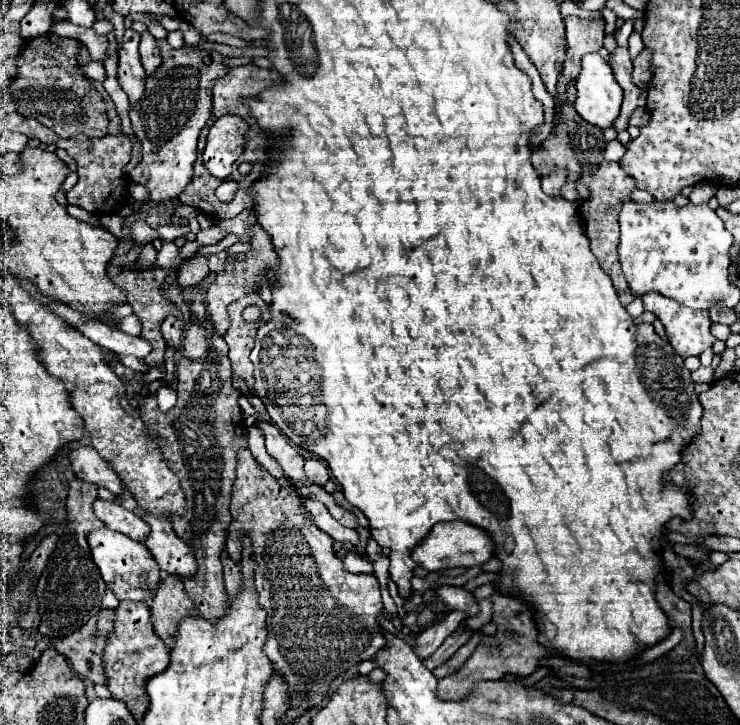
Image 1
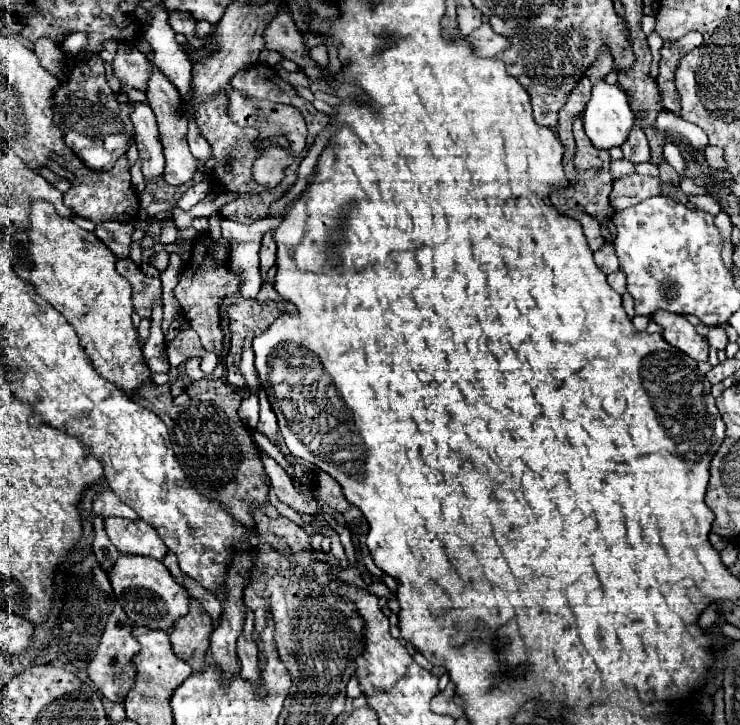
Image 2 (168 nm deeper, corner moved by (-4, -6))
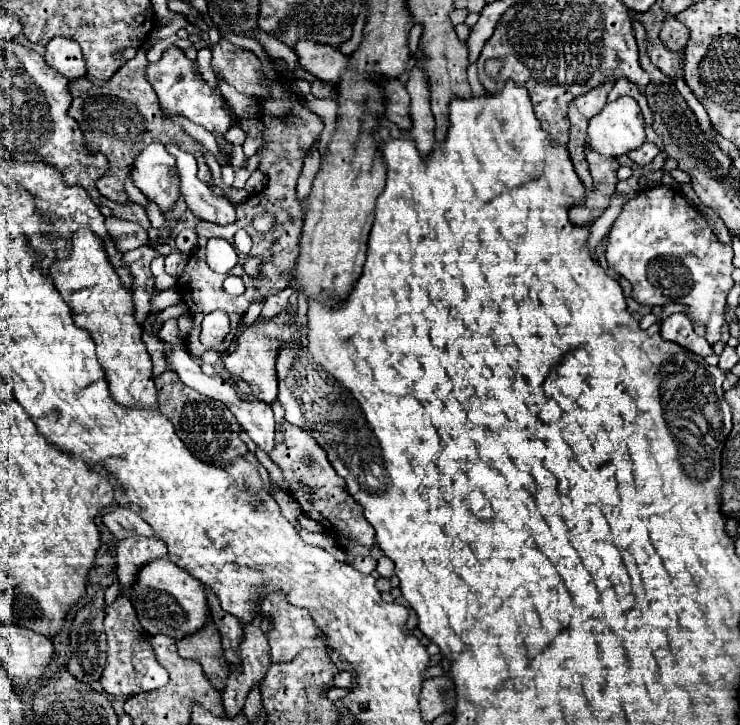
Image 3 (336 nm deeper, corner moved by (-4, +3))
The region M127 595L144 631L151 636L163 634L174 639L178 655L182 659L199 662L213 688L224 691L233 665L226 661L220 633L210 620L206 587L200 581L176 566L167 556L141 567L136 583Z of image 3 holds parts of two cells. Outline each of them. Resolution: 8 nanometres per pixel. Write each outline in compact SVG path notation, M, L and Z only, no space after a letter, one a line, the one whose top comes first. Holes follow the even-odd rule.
M168 556L141 567L136 583L133 583L127 595L136 610L140 625L151 636L163 634L177 641L200 631L211 617L206 587L176 566Z
M206 620L205 627L195 634L176 641L178 655L182 659L199 662L213 688L224 691L232 664L226 661L221 636L216 625Z

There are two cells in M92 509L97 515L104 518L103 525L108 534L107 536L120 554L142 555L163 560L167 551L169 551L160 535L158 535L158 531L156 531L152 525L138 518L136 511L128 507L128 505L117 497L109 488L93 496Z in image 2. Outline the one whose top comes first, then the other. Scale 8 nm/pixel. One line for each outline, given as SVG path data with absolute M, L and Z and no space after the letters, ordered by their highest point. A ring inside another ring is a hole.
M109 488L93 496L92 509L97 515L103 518L116 516L128 520L139 519L136 511L128 507L128 505L117 497Z
M104 518L104 529L114 547L123 555L142 555L163 560L168 548L158 531L142 519Z

